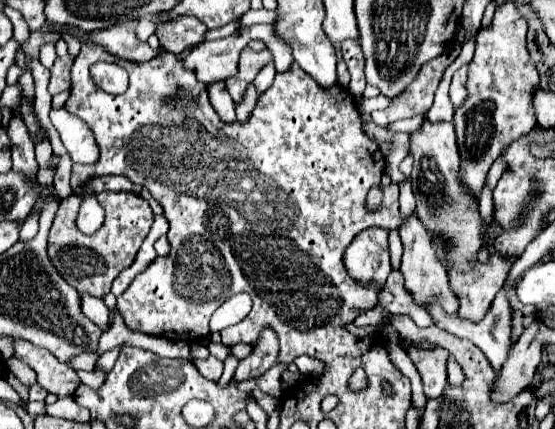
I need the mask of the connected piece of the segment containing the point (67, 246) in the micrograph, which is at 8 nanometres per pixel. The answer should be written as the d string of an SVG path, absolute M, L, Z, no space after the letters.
M96 193L96 199L105 209L105 223L93 235L83 235L77 229L81 198L69 195L67 199L61 199L49 231L49 257L65 281L79 293L103 297L109 293L113 279L135 261L135 255L151 229L153 213L149 203L135 193Z

